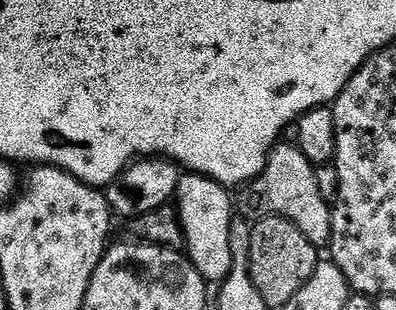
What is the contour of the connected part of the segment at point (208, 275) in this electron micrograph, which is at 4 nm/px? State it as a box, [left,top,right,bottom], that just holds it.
[173,172,233,284]

